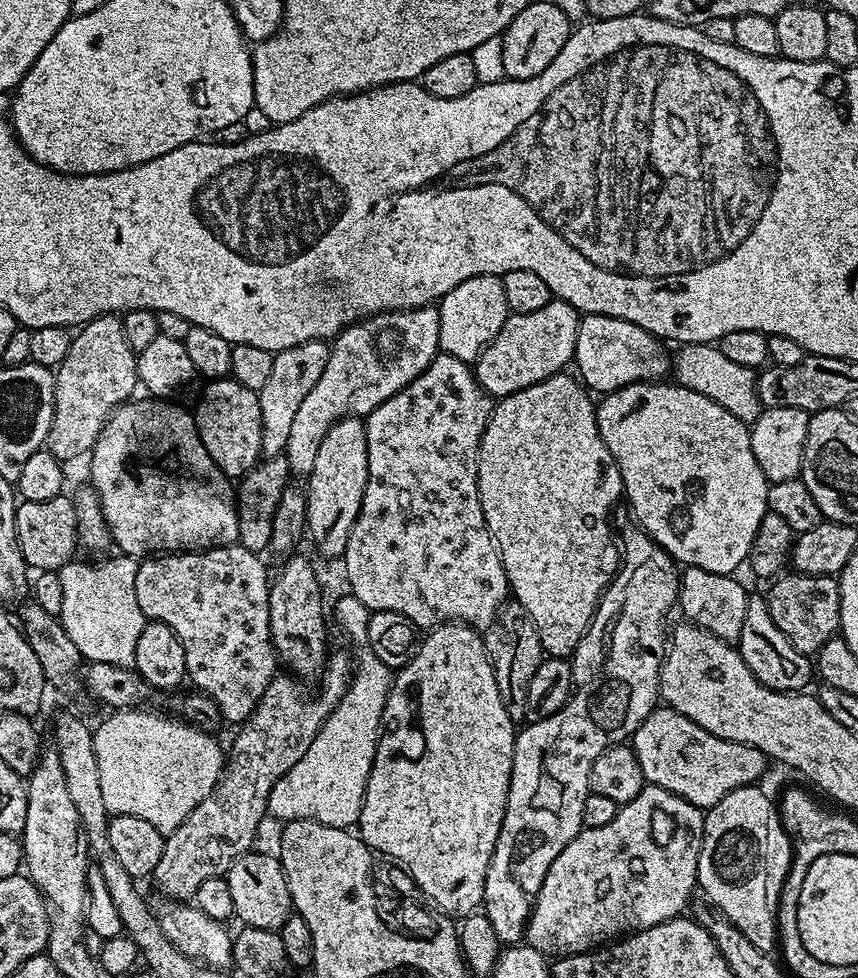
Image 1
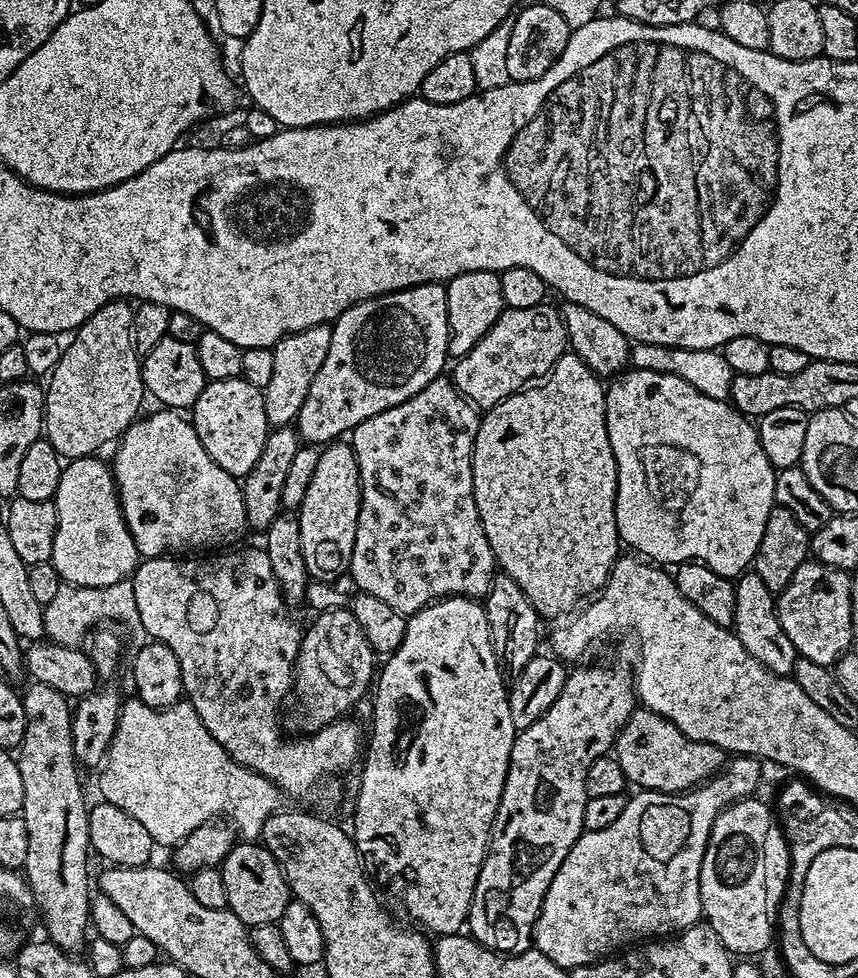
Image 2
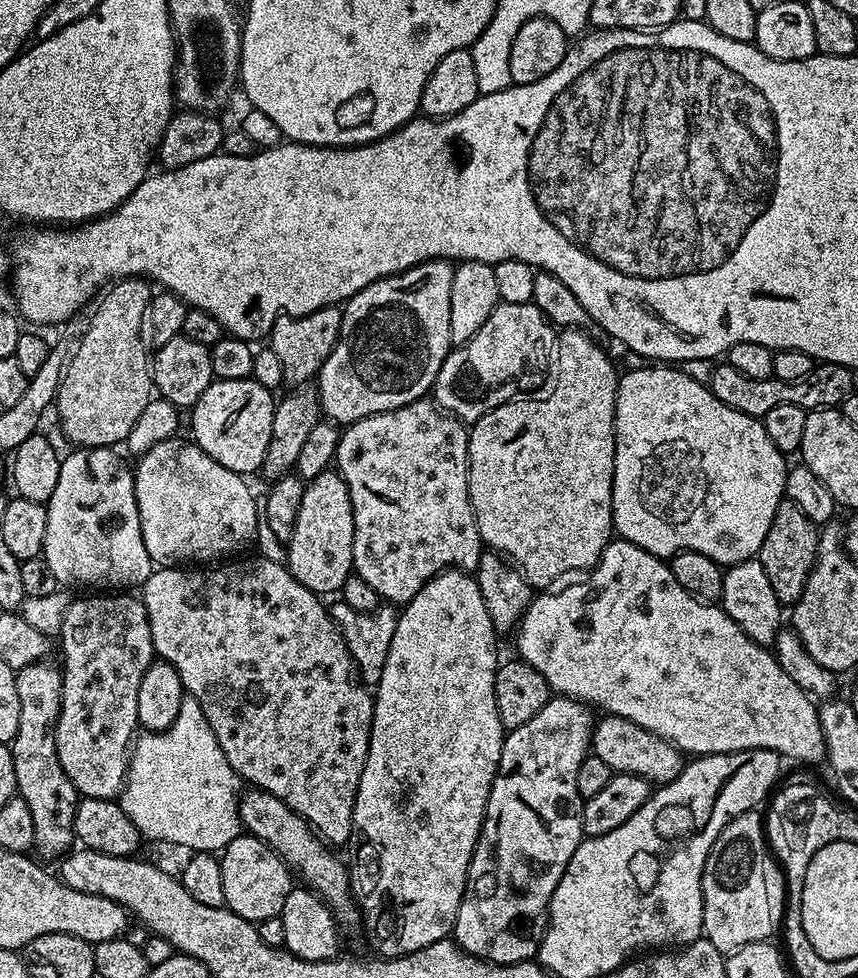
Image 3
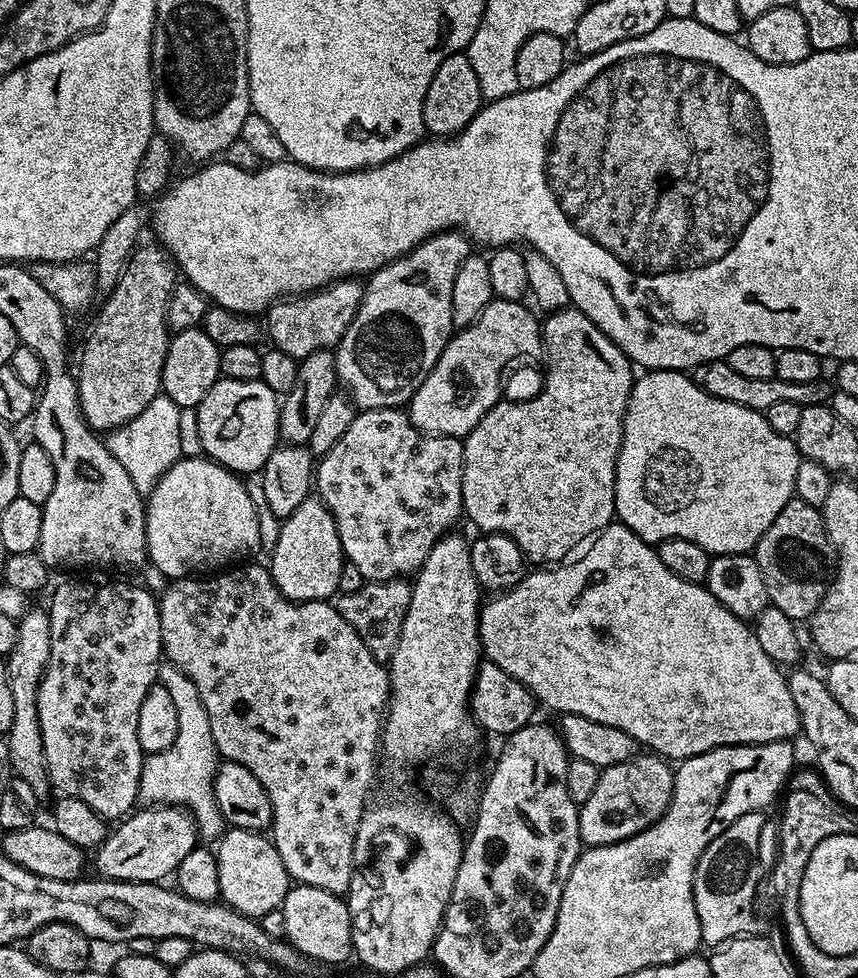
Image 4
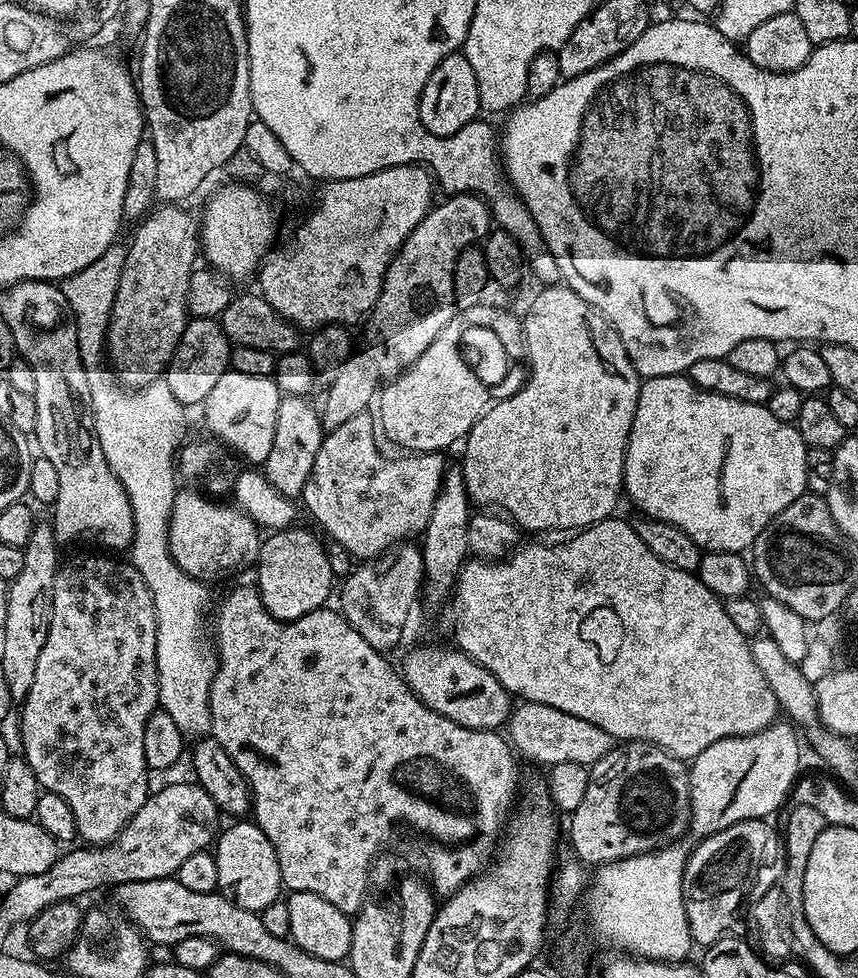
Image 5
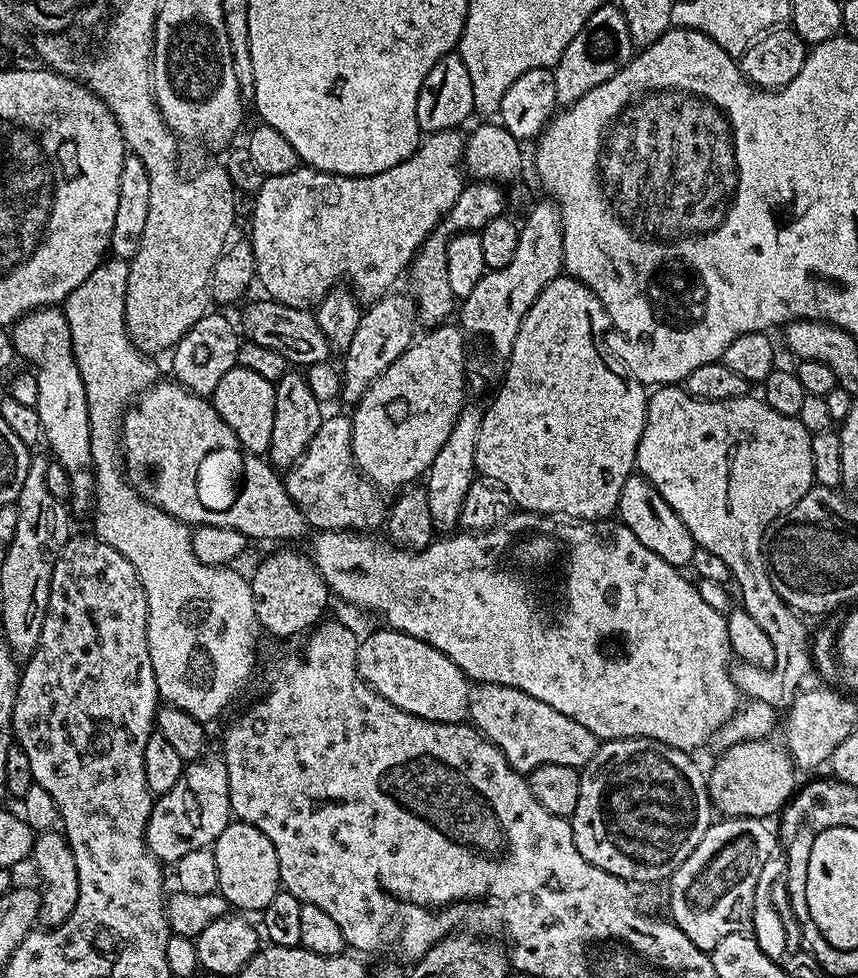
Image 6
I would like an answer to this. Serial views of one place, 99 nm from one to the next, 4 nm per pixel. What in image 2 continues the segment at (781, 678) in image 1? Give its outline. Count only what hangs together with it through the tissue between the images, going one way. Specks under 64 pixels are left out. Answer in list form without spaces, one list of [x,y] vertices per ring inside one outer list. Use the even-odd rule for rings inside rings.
[[[755,571],[743,573],[735,583],[735,618],[733,629],[748,653],[779,676],[791,675],[798,659],[793,643],[778,622],[775,595]]]

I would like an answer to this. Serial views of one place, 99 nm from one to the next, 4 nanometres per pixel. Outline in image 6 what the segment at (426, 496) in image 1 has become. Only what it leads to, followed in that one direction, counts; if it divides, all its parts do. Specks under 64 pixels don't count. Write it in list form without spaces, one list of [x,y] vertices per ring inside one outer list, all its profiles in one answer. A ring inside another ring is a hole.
[[[332,416],[321,419],[318,426],[318,434],[310,442],[310,446],[302,454],[298,463],[287,469],[283,477],[286,490],[290,498],[297,504],[298,510],[302,512],[308,520],[309,525],[316,530],[327,530],[329,532],[363,532],[371,533],[372,528],[376,528],[385,523],[386,520],[386,502],[375,484],[360,473],[360,468],[356,464],[356,459],[352,453],[352,417]]]

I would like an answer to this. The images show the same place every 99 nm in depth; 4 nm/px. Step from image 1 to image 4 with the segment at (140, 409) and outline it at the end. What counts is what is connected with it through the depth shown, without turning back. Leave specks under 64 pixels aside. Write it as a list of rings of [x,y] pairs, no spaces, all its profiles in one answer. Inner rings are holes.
[[[203,455],[187,456],[175,460],[146,496],[146,556],[165,578],[223,569],[260,544],[260,516],[243,479]]]

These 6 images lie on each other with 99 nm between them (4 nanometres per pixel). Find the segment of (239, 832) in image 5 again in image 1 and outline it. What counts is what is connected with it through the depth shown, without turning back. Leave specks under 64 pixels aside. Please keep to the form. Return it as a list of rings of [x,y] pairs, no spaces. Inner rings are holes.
[[[259,850],[247,852],[234,862],[234,866],[230,866],[226,879],[230,886],[230,895],[234,898],[235,919],[241,920],[241,925],[274,932],[293,915],[292,899],[286,886],[284,871],[273,853],[271,856],[270,853]]]

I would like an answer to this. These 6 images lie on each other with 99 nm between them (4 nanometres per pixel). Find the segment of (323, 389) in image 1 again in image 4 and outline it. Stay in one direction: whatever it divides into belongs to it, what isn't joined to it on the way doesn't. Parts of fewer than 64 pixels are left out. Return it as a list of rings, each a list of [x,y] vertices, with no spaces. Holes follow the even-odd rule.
[[[463,231],[439,232],[429,240],[422,241],[412,252],[399,256],[394,262],[382,266],[367,277],[364,297],[354,314],[354,322],[350,322],[346,334],[342,334],[340,343],[334,349],[339,387],[357,409],[400,408],[407,405],[418,386],[422,386],[426,374],[434,370],[442,350],[454,335],[454,274],[458,274],[458,266],[462,266],[473,248],[473,241]]]

